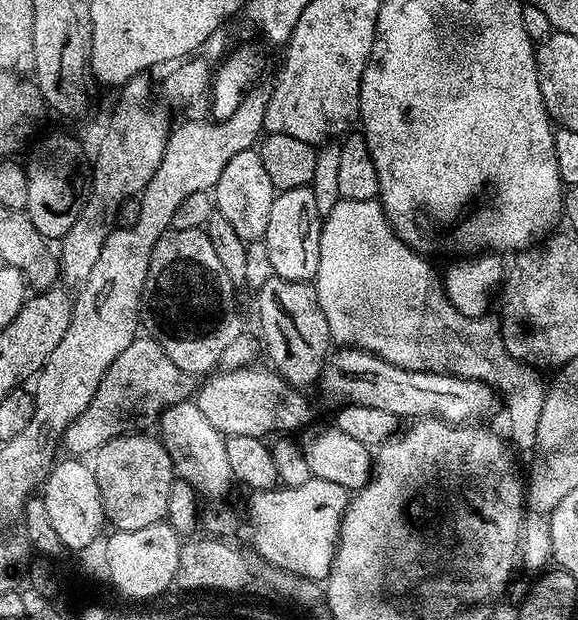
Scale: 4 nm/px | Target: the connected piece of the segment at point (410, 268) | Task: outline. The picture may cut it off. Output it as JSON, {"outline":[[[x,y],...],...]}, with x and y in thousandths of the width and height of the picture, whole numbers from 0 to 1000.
{"outline":[[[590,319],[585,329],[564,345],[557,355],[557,374],[554,376],[554,427],[550,437],[543,442],[542,460],[550,474],[554,485],[554,498],[561,498],[561,518],[567,518],[567,531],[571,532],[573,548],[580,555],[592,560],[619,560],[625,566],[644,569],[651,576],[657,576],[664,582],[671,582],[678,589],[692,589],[692,595],[713,595],[715,598],[739,598],[740,602],[761,602],[763,605],[787,605],[789,608],[803,608],[804,611],[822,611],[824,615],[837,615],[872,645],[872,669],[889,681],[889,689],[900,700],[910,705],[920,705],[927,698],[927,685],[934,685],[934,660],[941,660],[941,640],[945,639],[946,619],[938,618],[938,611],[931,606],[933,600],[919,592],[913,585],[901,585],[893,576],[886,576],[886,569],[879,569],[879,563],[872,563],[872,544],[869,542],[869,523],[860,513],[853,515],[853,506],[843,505],[824,511],[810,511],[803,505],[796,505],[782,492],[782,485],[775,485],[768,450],[763,442],[758,444],[744,432],[746,419],[732,415],[716,405],[704,392],[690,387],[689,377],[682,374],[682,368],[675,365],[668,353],[668,342],[663,340],[659,326],[654,321],[638,321],[637,324],[609,324],[607,321]]]}

